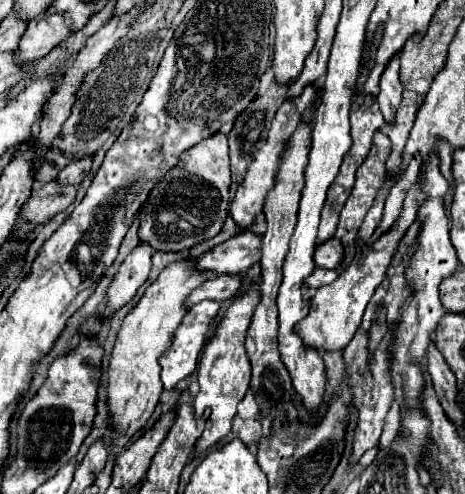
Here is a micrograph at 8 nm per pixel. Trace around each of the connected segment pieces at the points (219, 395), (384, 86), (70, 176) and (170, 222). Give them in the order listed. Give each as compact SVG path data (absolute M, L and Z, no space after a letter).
M258 286L250 288L244 296L236 298L234 304L228 308L224 320L220 322L214 338L206 344L206 348L200 356L200 364L198 364L200 392L194 398L194 412L196 412L196 416L202 416L204 410L210 408L212 414L206 420L206 428L196 442L194 456L204 454L208 448L212 448L216 442L220 442L230 432L232 420L236 416L236 406L250 388L250 360L244 350L244 340L246 340L246 332L252 322L252 310L256 310L258 302L260 302Z
M400 52L396 56L392 56L392 60L386 64L382 76L380 76L380 92L378 92L378 104L380 110L386 118L386 122L390 122L394 118L394 112L400 104L400 96L402 96L402 86L398 82L398 68L400 68Z
M84 156L80 160L74 160L58 174L56 180L60 184L80 184L82 178L90 172L90 166L92 166L92 156Z
M216 132L200 144L188 148L170 176L160 180L150 192L148 202L140 214L140 240L152 244L154 250L184 250L202 240L216 236L228 212L230 164L228 164L228 136Z

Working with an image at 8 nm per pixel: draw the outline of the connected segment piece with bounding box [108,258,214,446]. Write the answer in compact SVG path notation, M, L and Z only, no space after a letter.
M196 258L172 262L168 268L164 268L164 272L160 272L158 280L146 288L134 310L124 318L108 370L108 408L116 426L114 446L124 446L134 432L146 426L148 418L152 416L164 390L160 380L160 356L164 356L164 352L170 348L172 336L188 312L186 296L210 278L214 278L214 272L200 270Z

